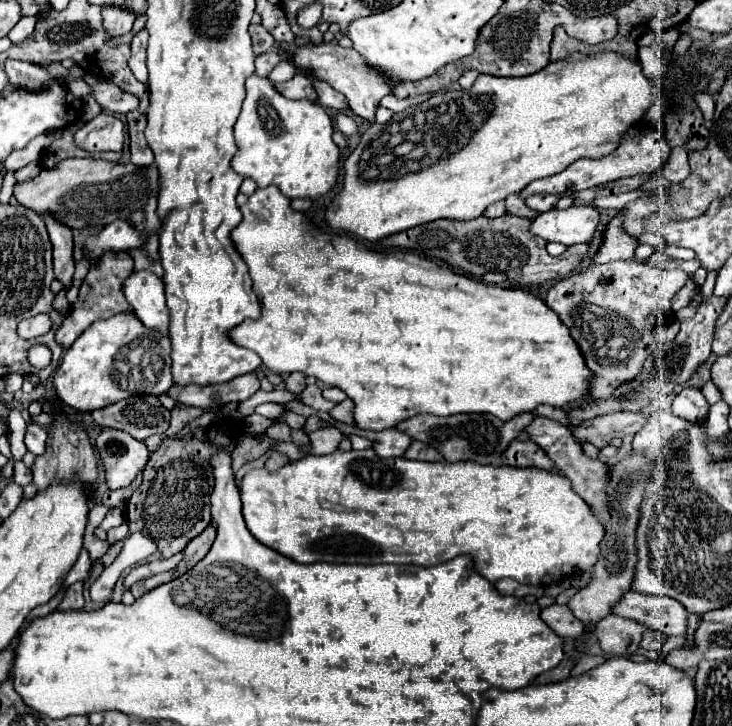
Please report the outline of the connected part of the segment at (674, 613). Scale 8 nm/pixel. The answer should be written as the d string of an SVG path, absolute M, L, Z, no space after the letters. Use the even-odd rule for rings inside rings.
M628 591L620 597L612 607L614 615L622 615L626 619L634 619L648 629L662 631L664 635L680 635L686 633L686 617L688 611L676 599L658 595L644 595Z

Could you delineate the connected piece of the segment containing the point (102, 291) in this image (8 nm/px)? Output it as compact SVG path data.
M106 251L102 255L102 259L90 267L86 279L82 281L80 285L80 293L78 293L78 301L72 305L68 317L64 319L64 323L60 325L60 329L56 331L56 341L68 349L80 335L84 329L88 329L94 321L100 321L100 319L108 319L116 313L122 313L122 311L130 311L124 295L122 295L122 283L126 279L126 275L130 275L130 271L134 269L134 261L130 259L128 253L112 253L112 251Z

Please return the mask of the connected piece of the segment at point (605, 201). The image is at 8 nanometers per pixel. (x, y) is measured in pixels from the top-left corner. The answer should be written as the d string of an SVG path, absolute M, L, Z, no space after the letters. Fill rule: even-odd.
M630 191L630 193L622 193L622 195L596 197L596 199L592 201L592 205L598 207L598 209L618 209L618 211L620 211L628 201L632 201L632 199L636 199L636 197L642 197L642 195L646 195L646 193L642 193L642 191Z

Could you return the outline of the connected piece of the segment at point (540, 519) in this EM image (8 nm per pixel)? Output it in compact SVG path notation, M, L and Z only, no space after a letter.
M372 449L364 451L334 451L328 455L308 455L300 461L290 461L286 467L270 473L266 469L254 469L248 471L240 485L242 495L242 513L246 527L250 533L264 545L272 547L274 551L282 553L284 557L296 561L296 563L362 563L362 565L380 565L380 563L392 563L392 565L420 565L430 567L442 561L450 561L456 555L470 555L472 565L476 573L480 573L490 583L496 583L498 579L510 577L518 583L526 585L550 585L556 577L574 577L580 571L590 571L598 563L600 555L600 543L604 541L604 527L594 515L592 507L572 489L572 483L568 477L558 475L554 471L544 471L538 467L494 467L494 465L480 465L476 461L456 461L456 463L426 463L426 461L410 461L404 457L396 457L392 461L380 459Z

